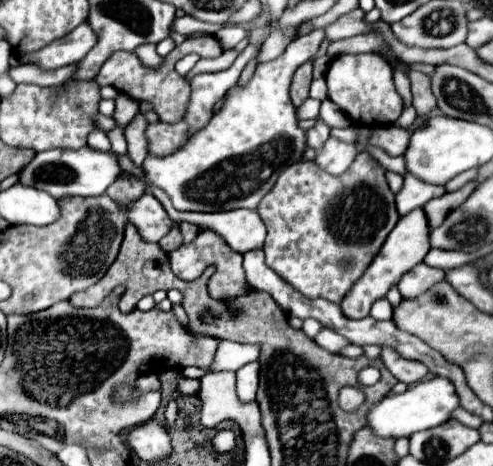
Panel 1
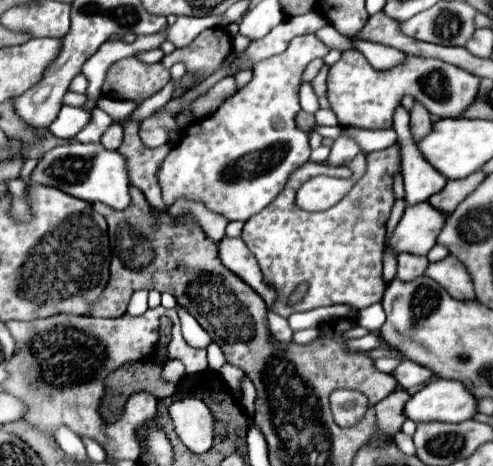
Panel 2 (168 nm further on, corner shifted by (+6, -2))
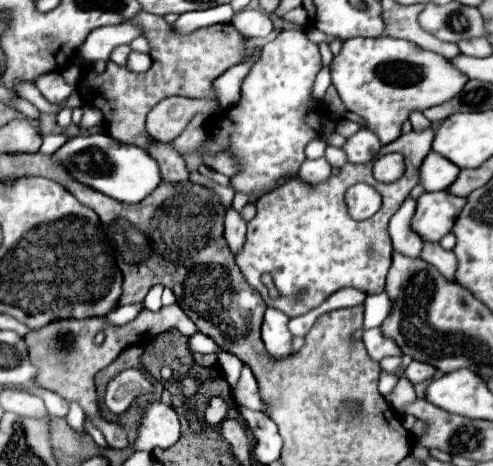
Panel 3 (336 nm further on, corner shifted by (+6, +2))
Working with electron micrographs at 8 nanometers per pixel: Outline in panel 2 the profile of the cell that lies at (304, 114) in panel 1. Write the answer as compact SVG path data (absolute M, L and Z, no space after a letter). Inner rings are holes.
M303 83L303 85L301 85L299 97L301 97L301 109L303 109L303 111L315 113L315 111L319 109L319 101L317 101L317 95L315 95L311 83Z

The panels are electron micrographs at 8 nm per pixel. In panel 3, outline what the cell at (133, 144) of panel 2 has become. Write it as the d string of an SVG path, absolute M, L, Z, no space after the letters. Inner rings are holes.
M141 11L133 19L133 23L141 25L145 29L145 37L149 39L149 45L151 45L149 55L153 59L151 69L144 73L133 73L126 66L118 66L109 60L103 75L87 73L87 77L79 85L79 93L87 105L97 107L103 113L107 133L113 139L145 149L159 163L163 181L183 183L189 179L185 161L179 157L179 153L173 149L171 143L153 141L149 137L149 133L145 129L145 117L147 117L149 109L153 105L157 105L157 101L171 97L171 95L193 97L193 99L201 99L201 97L217 99L217 95L211 89L211 83L223 71L227 71L229 67L233 67L241 61L245 37L241 37L233 29L231 23L203 27L185 37L175 35L171 31L171 25L165 23L163 17L157 17L157 15L151 15L145 11Z

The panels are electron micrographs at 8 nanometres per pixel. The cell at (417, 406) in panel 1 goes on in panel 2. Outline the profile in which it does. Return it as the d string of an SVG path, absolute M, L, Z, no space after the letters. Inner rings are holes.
M433 377L405 405L405 415L419 421L461 423L477 415L477 399L461 381Z

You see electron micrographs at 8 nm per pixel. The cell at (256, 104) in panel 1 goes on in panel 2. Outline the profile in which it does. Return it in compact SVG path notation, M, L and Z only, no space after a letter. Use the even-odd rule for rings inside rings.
M315 35L295 37L285 53L259 61L253 79L213 115L191 123L181 137L181 147L171 149L157 175L165 203L173 205L179 195L199 199L229 221L247 221L265 209L285 187L289 173L309 160L309 134L295 123L301 111L299 87L305 67L327 53L329 47Z

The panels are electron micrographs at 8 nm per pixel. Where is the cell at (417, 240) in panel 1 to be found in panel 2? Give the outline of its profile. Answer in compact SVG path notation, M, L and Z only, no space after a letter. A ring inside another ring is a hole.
M427 201L421 205L407 205L391 237L393 251L427 255L437 243L437 235L441 233L447 217L447 213L437 213L437 209L433 209Z

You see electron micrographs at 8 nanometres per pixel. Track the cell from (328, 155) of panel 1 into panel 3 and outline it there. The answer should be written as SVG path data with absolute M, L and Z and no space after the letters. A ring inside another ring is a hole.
M359 129L355 135L347 139L343 151L347 153L347 159L351 163L369 163L375 159L379 147L381 141L375 137L375 133L371 133L369 129Z

